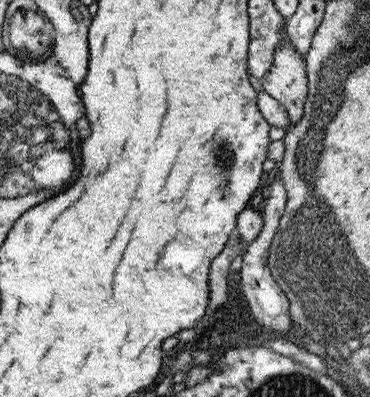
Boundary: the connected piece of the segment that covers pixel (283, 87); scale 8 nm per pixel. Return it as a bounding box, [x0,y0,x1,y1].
[263,31,308,124]

